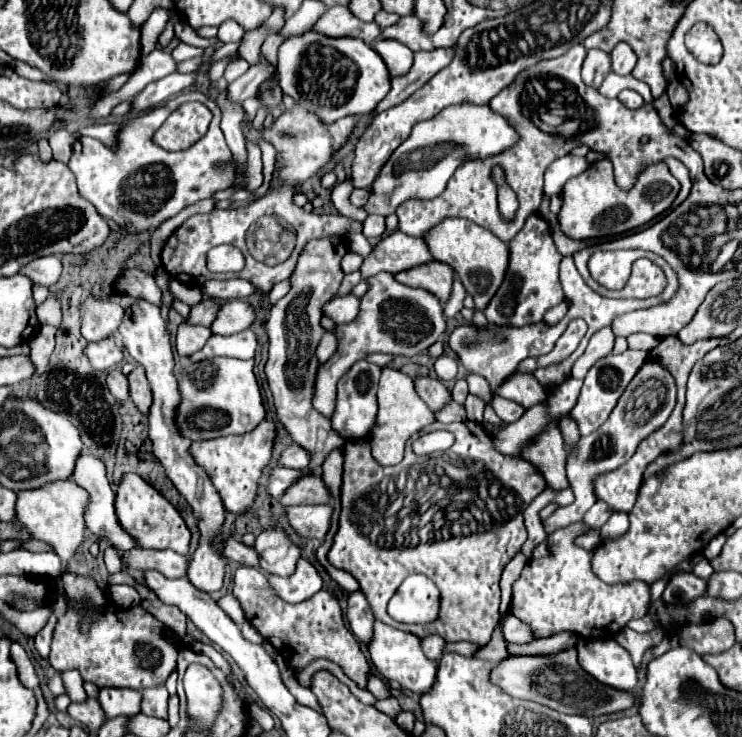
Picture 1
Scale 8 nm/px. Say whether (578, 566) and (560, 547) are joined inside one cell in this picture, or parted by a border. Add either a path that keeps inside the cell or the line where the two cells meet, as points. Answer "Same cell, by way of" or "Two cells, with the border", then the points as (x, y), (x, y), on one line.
Same cell, by way of (577, 567)

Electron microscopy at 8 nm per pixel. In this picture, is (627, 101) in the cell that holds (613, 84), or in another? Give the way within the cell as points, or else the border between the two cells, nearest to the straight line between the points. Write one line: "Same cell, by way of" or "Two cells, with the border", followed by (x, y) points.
Two cells, with the border (617, 98), (617, 96), (623, 90), (631, 89), (636, 91), (636, 93), (639, 93), (643, 97), (643, 100), (645, 100), (645, 104)

